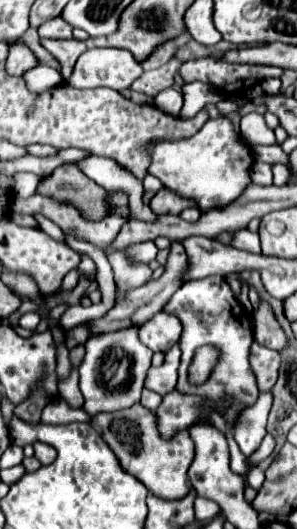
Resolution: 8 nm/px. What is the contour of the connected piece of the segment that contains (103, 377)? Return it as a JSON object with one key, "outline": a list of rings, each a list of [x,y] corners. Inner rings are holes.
{"outline":[[[138,326],[100,334],[100,338],[90,336],[86,340],[86,356],[80,366],[80,390],[84,394],[84,412],[88,412],[90,416],[96,412],[114,412],[138,402],[150,360],[152,350],[138,342]]]}

